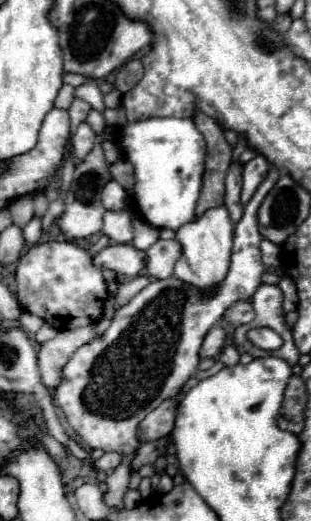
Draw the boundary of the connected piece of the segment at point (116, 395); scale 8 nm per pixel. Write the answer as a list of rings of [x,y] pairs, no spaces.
[[[271,167],[265,181],[245,205],[243,217],[235,225],[231,265],[227,277],[219,285],[203,293],[201,289],[193,291],[193,287],[177,277],[151,281],[137,297],[131,299],[131,303],[117,309],[111,327],[103,335],[79,347],[61,367],[61,383],[55,387],[55,395],[73,431],[90,449],[123,455],[123,463],[105,481],[109,487],[105,493],[107,505],[123,505],[123,495],[127,491],[131,473],[131,459],[139,447],[139,439],[135,435],[139,421],[161,401],[175,397],[191,375],[197,379],[207,379],[223,367],[223,363],[217,361],[209,371],[197,373],[199,349],[207,331],[233,303],[251,299],[255,289],[261,285],[263,273],[283,273],[279,267],[269,267],[261,261],[259,243],[263,237],[257,221],[257,211],[277,179],[279,173],[275,167]]]

